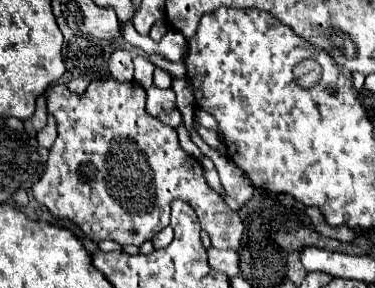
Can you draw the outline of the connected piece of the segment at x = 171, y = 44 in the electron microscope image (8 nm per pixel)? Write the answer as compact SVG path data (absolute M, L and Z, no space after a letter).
M133 24L123 26L121 34L123 34L123 38L129 44L139 46L149 56L151 54L161 54L163 58L167 58L171 62L181 62L185 58L185 52L187 52L187 40L185 40L185 36L179 30L169 29L162 40L157 43L151 40L151 38L145 38L145 36L137 34L135 28L133 28Z

